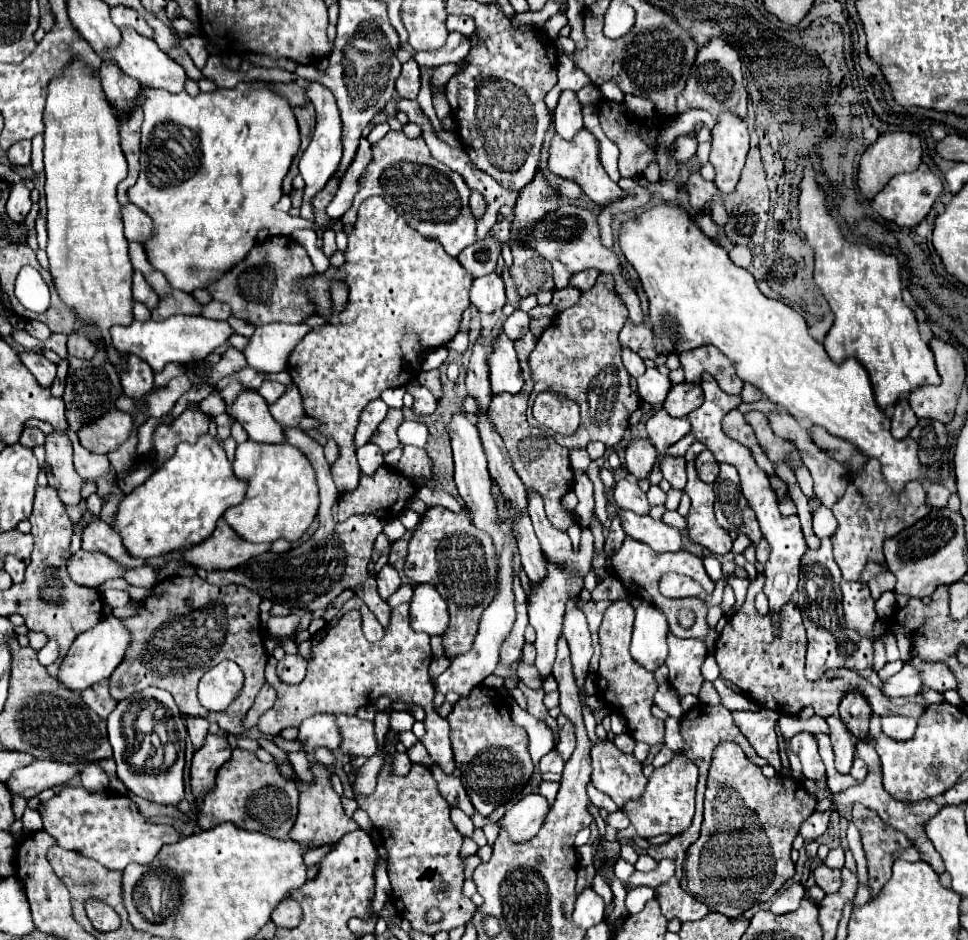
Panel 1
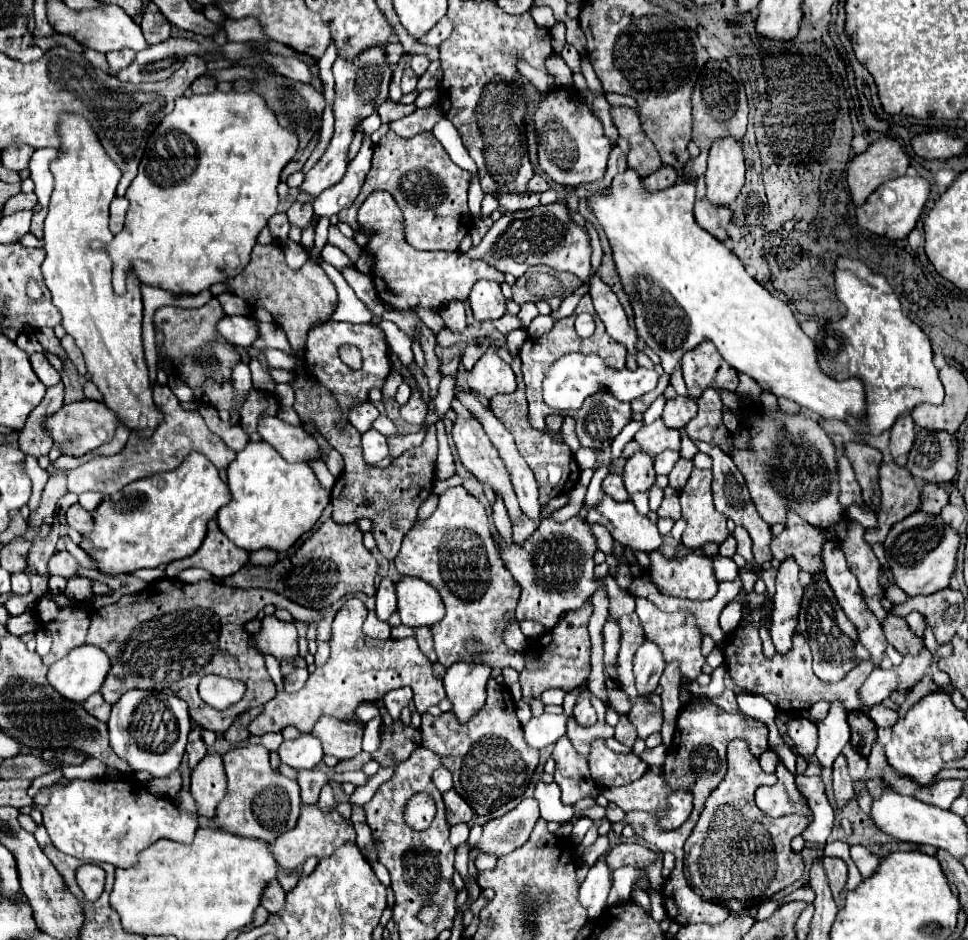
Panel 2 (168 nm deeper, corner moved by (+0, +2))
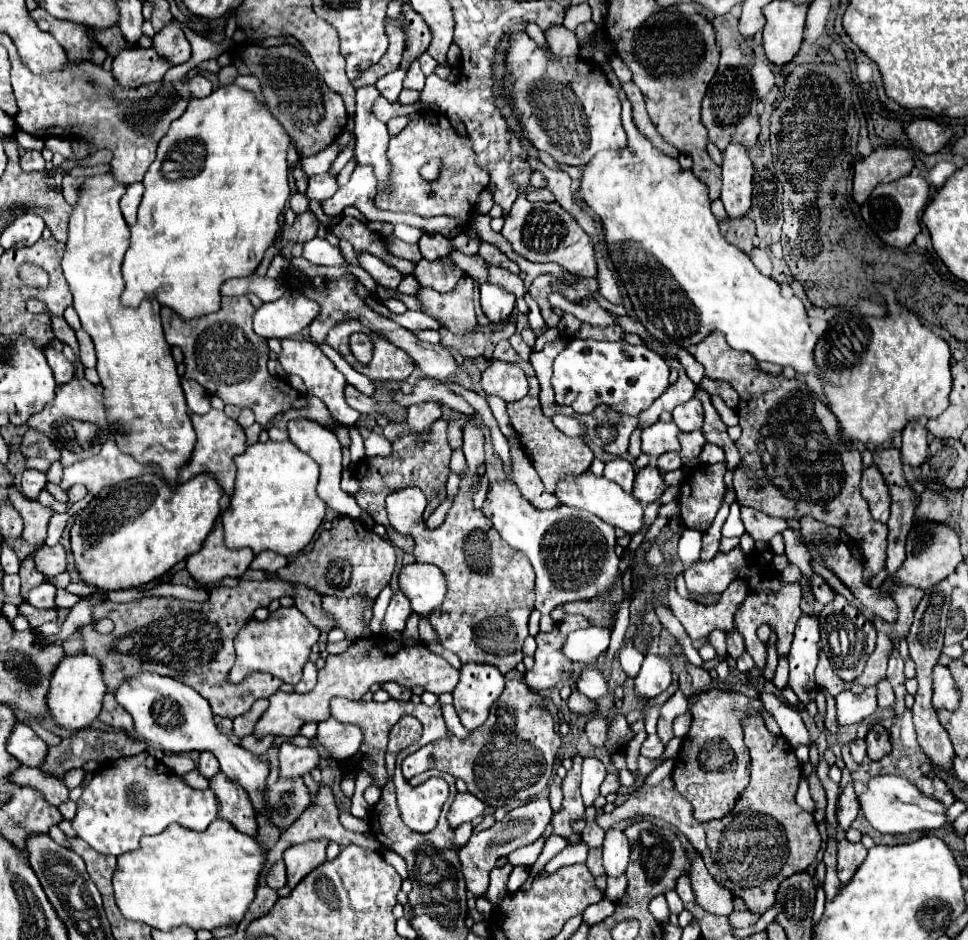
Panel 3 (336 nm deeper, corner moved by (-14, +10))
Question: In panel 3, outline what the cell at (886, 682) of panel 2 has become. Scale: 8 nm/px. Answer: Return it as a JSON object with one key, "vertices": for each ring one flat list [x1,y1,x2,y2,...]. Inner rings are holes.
{"vertices":[[877,685,867,687,859,695,843,691,835,697,835,701,837,701,837,721,845,727,855,725,855,723,859,723,875,713,875,709,877,709]]}

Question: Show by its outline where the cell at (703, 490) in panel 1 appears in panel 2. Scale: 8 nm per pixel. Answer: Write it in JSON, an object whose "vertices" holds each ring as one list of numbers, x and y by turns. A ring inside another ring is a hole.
{"vertices":[[693,469,687,485,679,493,683,517,687,529,683,533,683,545,689,549,701,549,707,541,723,543,729,535,725,517,715,511,711,497,711,471]]}

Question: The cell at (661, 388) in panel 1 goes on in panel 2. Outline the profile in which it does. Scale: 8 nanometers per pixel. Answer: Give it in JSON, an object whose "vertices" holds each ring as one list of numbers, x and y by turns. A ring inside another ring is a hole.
{"vertices":[[567,353,563,357,559,357,545,373,543,379,543,401,559,411,573,411,579,409,583,405,583,401,597,393,597,391,607,391,611,393,617,401,623,403,631,403,633,399,653,391,657,387,657,373,655,369,643,369,637,367,635,371,631,369,613,369,609,365,605,365,605,361,595,355,583,355,583,353]]}

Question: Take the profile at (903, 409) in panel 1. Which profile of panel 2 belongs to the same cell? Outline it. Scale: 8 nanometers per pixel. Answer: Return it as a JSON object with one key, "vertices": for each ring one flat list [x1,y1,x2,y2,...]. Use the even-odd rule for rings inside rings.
{"vertices":[[907,413,899,417,891,427,891,455,893,457,907,455,913,447,913,441,915,441,915,423]]}

